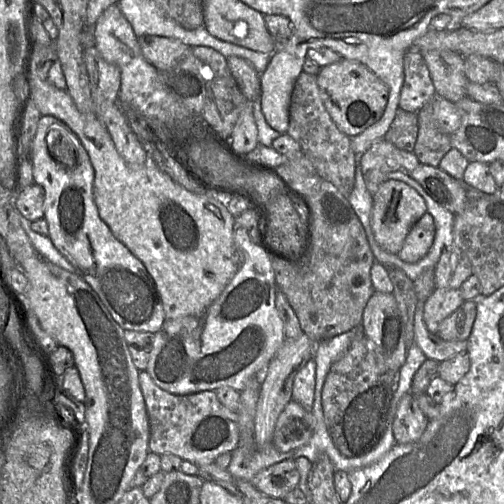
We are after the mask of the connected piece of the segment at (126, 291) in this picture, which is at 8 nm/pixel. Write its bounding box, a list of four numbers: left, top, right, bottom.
[31,115,166,334]

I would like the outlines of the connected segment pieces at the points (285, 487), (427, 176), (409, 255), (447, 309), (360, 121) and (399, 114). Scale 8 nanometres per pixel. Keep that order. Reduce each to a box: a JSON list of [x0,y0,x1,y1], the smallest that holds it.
[[251,458,300,499],[408,163,467,215],[397,211,435,263],[424,288,464,334],[316,58,388,137],[384,107,417,152]]

